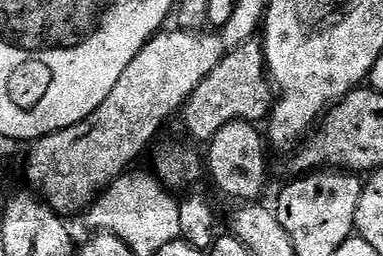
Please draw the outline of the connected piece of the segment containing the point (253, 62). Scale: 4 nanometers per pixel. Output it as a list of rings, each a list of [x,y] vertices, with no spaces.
[[[250,40],[232,47],[229,53],[207,72],[207,76],[191,92],[191,96],[185,101],[183,115],[185,114],[185,126],[193,138],[198,138],[201,144],[207,144],[223,128],[232,122],[252,122],[261,124],[273,111],[275,90],[267,77],[265,69],[265,51],[262,43]]]

